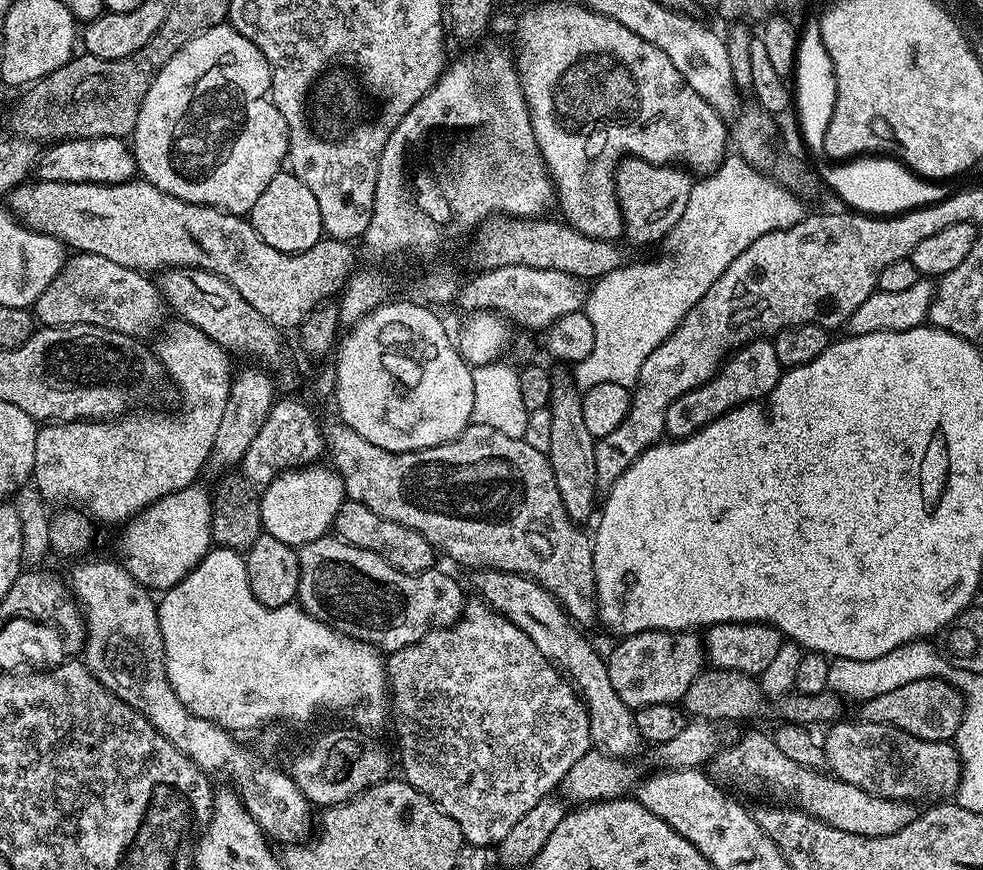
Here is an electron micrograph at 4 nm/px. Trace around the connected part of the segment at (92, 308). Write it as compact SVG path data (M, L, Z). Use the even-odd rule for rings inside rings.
M76 252L65 259L62 270L36 300L34 316L49 328L89 324L127 336L148 338L152 328L159 329L165 323L164 310L166 312L166 301L155 279L132 268L118 266L118 262L110 262L110 258Z

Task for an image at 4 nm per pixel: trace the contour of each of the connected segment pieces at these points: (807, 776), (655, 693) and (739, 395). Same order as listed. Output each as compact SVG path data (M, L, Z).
M748 732L737 744L721 747L714 757L717 777L729 776L732 780L757 780L776 792L785 792L791 803L803 812L809 812L814 818L834 826L838 830L846 830L846 834L859 836L885 836L902 830L902 826L910 826L918 815L918 808L911 800L887 800L881 796L870 794L858 786L850 786L850 782L837 780L831 774L806 766L798 766L778 750L775 739L764 732Z
M650 630L621 639L619 643L612 653L607 653L608 673L614 690L618 690L618 698L633 710L683 701L690 682L694 682L706 664L703 639L692 630L675 634Z
M761 338L752 340L742 348L737 348L728 359L720 365L719 372L711 376L704 384L679 396L666 410L664 431L669 437L679 438L697 432L712 420L717 420L739 404L751 400L761 400L779 382L782 369L778 362L778 354L774 354L772 340Z

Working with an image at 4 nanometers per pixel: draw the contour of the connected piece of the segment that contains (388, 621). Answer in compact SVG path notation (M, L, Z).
M327 534L298 548L300 554L300 595L298 603L316 620L323 620L346 636L374 644L381 653L391 654L418 642L434 628L447 628L464 614L466 597L460 584L441 570L422 574L402 574L378 554L347 544L335 534Z

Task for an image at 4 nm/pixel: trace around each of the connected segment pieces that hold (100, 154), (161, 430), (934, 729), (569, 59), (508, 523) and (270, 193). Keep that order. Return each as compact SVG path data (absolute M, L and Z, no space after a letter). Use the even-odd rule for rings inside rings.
M119 136L61 140L47 145L39 153L34 176L46 182L90 182L91 184L121 184L137 175L131 147Z
M179 318L173 321L172 325L169 323L159 333L160 341L154 344L154 351L175 391L176 388L180 391L180 412L167 416L160 412L164 410L137 410L114 420L69 420L48 422L37 427L31 479L34 484L36 480L36 488L42 499L60 504L56 506L71 506L87 514L93 521L101 520L104 524L120 526L155 500L197 483L196 475L203 470L204 463L209 463L214 438L218 438L226 398L230 398L234 367L228 361L231 360L229 353L209 336L202 334L202 330Z
M926 678L906 682L906 686L898 686L898 690L889 690L887 694L878 694L878 698L863 701L859 708L859 719L866 722L889 724L930 742L951 741L964 717L964 694L945 680Z
M583 3L580 4L540 4L537 8L530 9L516 24L517 49L515 48L515 51L517 54L514 59L516 67L520 70L520 85L530 110L534 136L538 138L540 153L546 162L548 173L552 176L552 182L556 185L556 199L559 211L564 211L563 219L571 228L590 238L615 241L616 232L618 236L618 213L620 211L616 201L616 165L621 160L629 156L638 156L642 160L649 160L652 164L675 165L679 162L693 173L700 172L696 174L715 172L716 167L724 161L726 155L724 147L729 147L730 132L726 127L725 117L719 116L706 102L706 98L702 98L702 94L698 94L687 84L682 74L674 70L674 62L670 62L670 58L666 58L666 54L662 54L658 46L646 42L646 38L638 38L634 30L626 30L622 22L614 22L614 18L598 14L594 9Z
M339 418L323 421L322 431L327 459L341 476L347 499L362 502L374 514L411 528L423 529L432 516L430 539L441 557L449 556L471 570L497 568L503 572L525 573L551 592L577 625L597 623L593 541L566 514L562 494L558 494L558 482L554 482L554 470L545 453L534 450L523 439L509 438L491 426L474 423L457 440L413 452L382 450L382 446L366 442L358 430L346 426Z
M281 170L259 195L250 213L254 230L274 250L283 252L305 252L322 238L322 214L318 210L318 198L310 194L309 188L302 186L291 171Z

